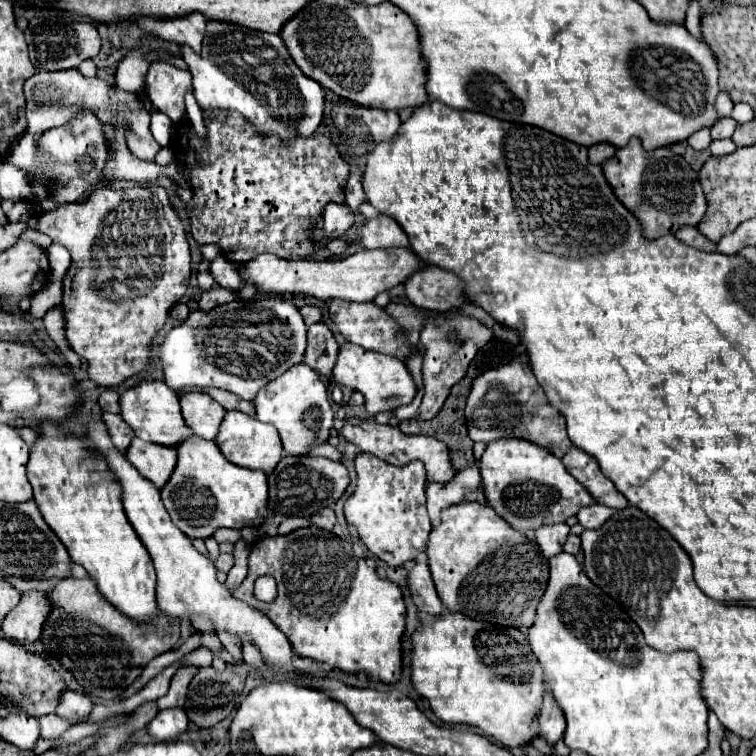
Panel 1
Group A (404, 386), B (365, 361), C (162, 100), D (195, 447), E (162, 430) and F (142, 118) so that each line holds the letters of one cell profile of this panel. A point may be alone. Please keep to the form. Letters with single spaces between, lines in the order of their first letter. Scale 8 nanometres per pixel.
A B
C
D
E
F

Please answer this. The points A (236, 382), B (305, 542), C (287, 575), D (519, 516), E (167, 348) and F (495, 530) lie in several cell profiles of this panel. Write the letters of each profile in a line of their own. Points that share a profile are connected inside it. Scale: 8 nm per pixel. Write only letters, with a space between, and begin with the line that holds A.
A E
B C
D
F

